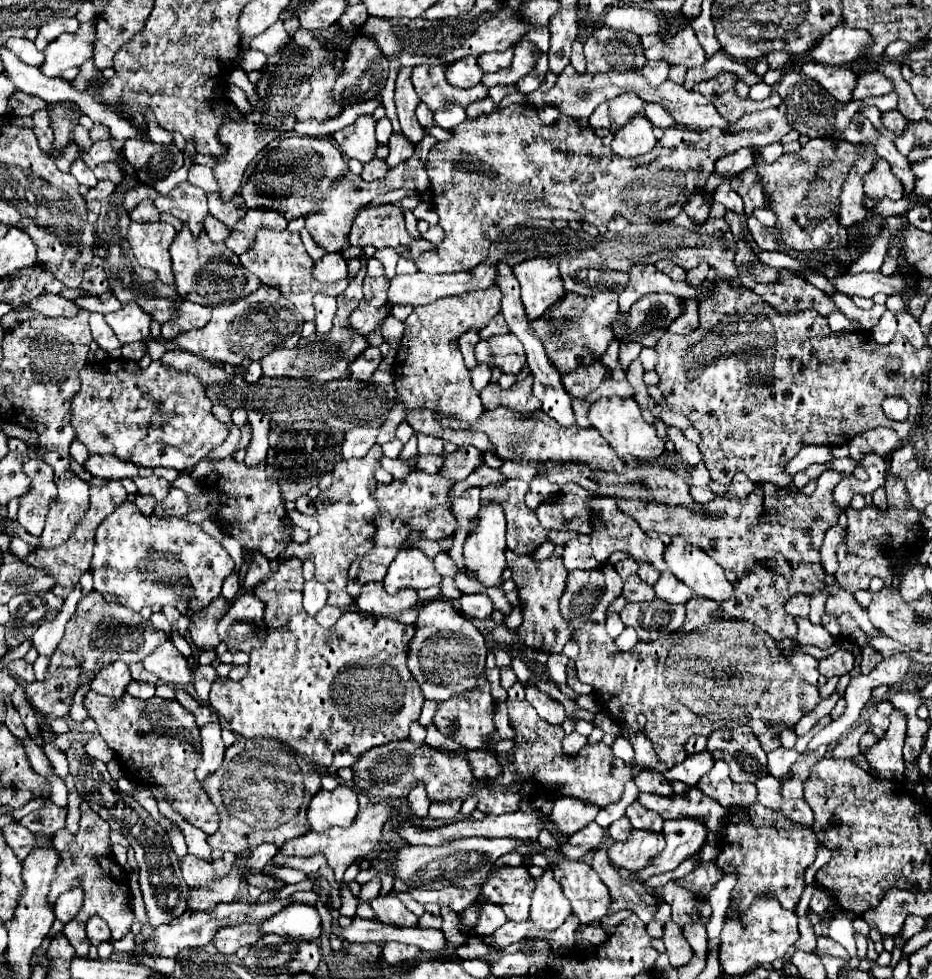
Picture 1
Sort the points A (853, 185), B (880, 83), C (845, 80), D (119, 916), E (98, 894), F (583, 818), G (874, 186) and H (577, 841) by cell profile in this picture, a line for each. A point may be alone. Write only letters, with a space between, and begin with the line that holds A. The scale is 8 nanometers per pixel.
A
B
C
D E
F
G
H

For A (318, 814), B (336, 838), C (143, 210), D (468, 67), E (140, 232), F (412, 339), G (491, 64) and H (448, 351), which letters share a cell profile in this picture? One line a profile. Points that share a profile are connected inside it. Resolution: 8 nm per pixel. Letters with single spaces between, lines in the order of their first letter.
A
B
C
D
E
F H
G

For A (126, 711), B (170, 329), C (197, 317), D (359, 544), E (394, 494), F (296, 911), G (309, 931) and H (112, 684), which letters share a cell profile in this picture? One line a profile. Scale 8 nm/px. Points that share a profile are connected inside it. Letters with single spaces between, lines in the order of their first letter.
A
B C
D
E
F G
H

